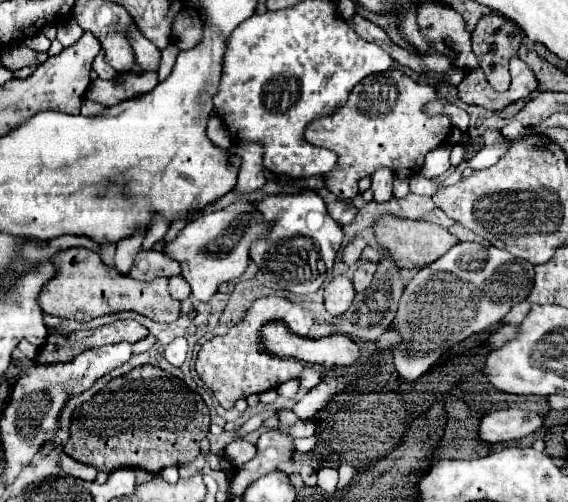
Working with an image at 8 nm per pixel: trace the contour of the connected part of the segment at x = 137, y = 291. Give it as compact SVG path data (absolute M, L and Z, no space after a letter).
M84 247L58 251L52 263L56 267L56 275L46 281L42 293L38 295L38 305L48 315L56 315L60 319L76 319L80 323L118 311L136 311L158 323L172 323L180 317L180 301L174 301L170 293L166 293L168 279L154 279L144 283L110 269L102 269L100 257Z

